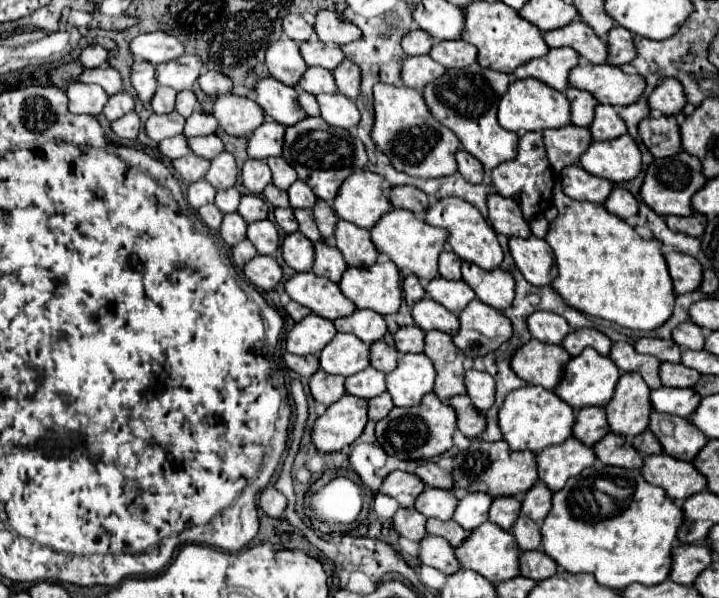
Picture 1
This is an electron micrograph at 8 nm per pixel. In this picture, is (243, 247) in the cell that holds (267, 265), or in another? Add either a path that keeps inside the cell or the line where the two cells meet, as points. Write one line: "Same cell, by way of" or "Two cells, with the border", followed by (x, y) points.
Two cells, with the border (240, 269), (249, 260), (252, 260), (255, 256), (257, 256), (258, 253)

